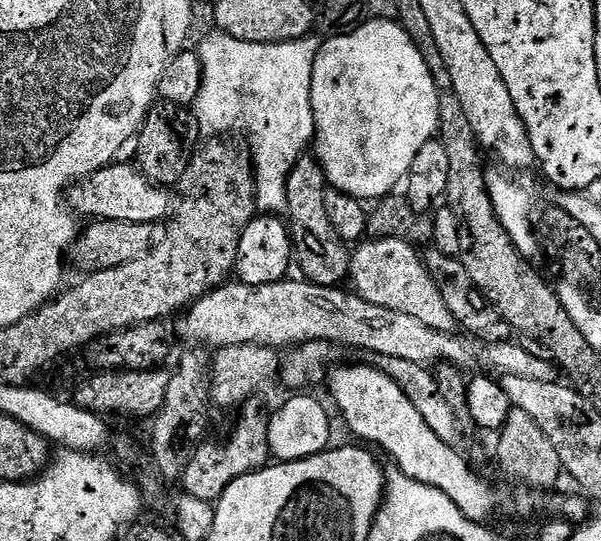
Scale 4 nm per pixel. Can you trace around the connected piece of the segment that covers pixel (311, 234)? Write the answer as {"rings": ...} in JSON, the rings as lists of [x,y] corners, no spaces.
{"rings":[[[305,154],[294,162],[294,170],[290,170],[290,178],[286,182],[286,223],[288,233],[292,235],[292,250],[295,263],[300,264],[303,279],[309,284],[335,288],[348,280],[348,271],[352,261],[349,245],[338,238],[338,230],[334,230],[330,217],[326,214],[326,194],[329,182],[324,176],[322,166],[315,155]]]}

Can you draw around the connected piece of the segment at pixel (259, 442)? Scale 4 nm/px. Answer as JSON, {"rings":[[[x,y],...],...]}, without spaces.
{"rings":[[[260,398],[247,400],[239,409],[240,417],[232,428],[232,433],[219,444],[213,438],[205,439],[196,448],[196,453],[186,466],[182,481],[183,491],[194,498],[202,498],[209,502],[220,499],[221,494],[238,478],[251,472],[259,472],[261,468],[269,467],[272,451],[270,450],[270,408],[260,401]]]}

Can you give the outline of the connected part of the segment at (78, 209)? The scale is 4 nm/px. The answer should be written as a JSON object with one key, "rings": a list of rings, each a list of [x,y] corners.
{"rings":[[[113,162],[107,168],[99,168],[85,180],[71,185],[66,199],[72,210],[81,217],[88,216],[87,218],[92,220],[142,222],[150,225],[155,225],[156,220],[162,219],[163,221],[173,211],[174,200],[164,193],[167,191],[161,185],[151,184],[135,163],[120,163]]]}

